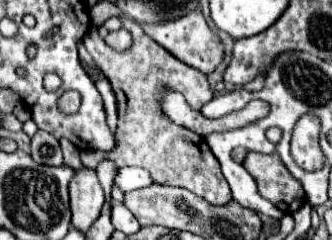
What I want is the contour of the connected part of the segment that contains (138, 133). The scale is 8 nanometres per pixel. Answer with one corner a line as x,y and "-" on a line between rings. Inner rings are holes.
121,16
121,22
133,36
133,46
127,52
121,54
113,52
113,49
99,36
98,31
88,31
82,40
93,62
109,78
113,92
117,96
117,110
119,110
119,126
115,132
117,146
109,152
81,150
82,163
87,167
96,168
102,160
110,159
117,162
119,168
139,166
151,174
155,184
185,188
215,206
229,204
233,200
231,188
225,182
225,176
221,174
221,166
217,158
213,158
213,152
209,150
207,142
195,132
169,122
157,108
159,88
169,86
185,94
191,108
201,110
201,106
213,98
213,90
207,82
207,76
183,64
167,50
163,50
163,46
151,40
135,20

